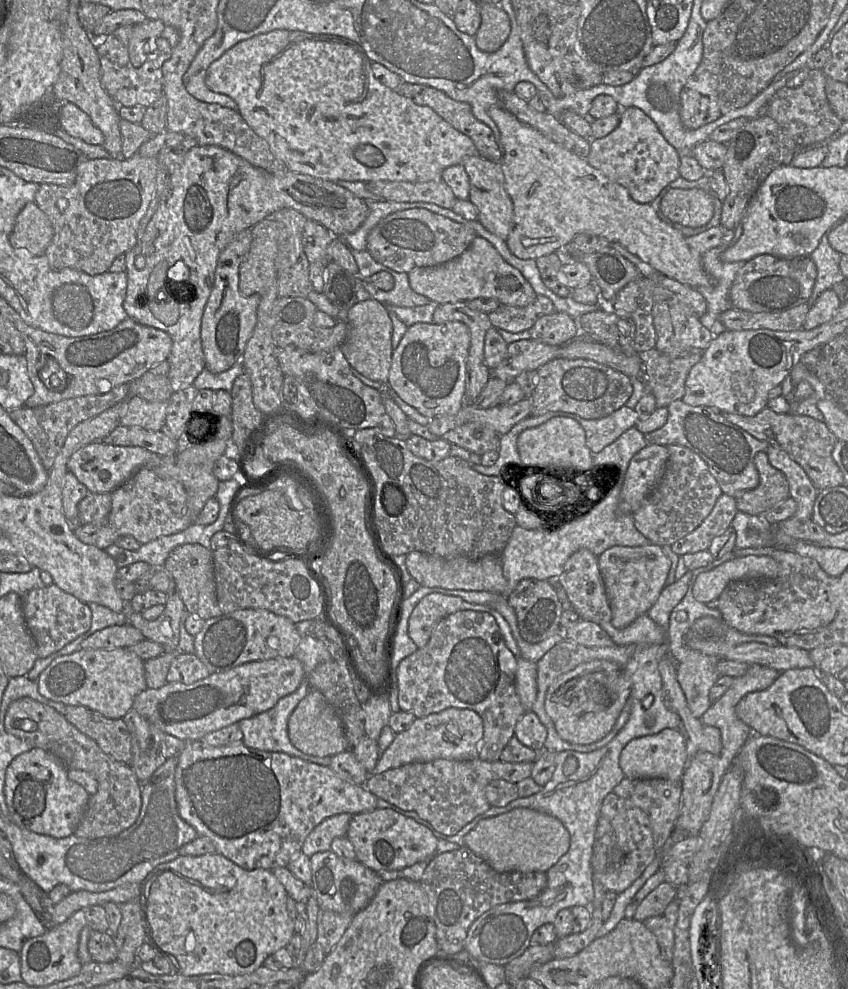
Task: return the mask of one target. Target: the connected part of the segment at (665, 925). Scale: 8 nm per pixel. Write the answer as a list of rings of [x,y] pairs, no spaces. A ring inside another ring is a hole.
[[[675,898],[660,915],[643,921],[655,936],[663,957],[671,962],[674,949],[674,927],[677,921],[679,898]]]

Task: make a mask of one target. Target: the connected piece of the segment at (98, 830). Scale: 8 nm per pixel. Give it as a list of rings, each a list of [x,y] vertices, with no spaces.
[[[24,697],[9,705],[4,726],[8,733],[33,741],[34,748],[44,749],[57,756],[68,769],[87,771],[97,779],[98,790],[89,798],[75,831],[76,836],[87,839],[111,837],[136,822],[142,807],[142,784],[132,767],[106,754],[95,740],[77,729],[64,715],[48,705]]]

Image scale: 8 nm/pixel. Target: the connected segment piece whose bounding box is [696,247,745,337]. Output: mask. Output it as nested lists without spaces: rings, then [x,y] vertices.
[[[712,248],[702,255],[702,266],[711,278],[711,285],[696,289],[707,302],[706,312],[699,318],[700,322],[714,337],[726,330],[720,322],[720,315],[732,307],[730,289],[737,272],[745,264],[743,261],[723,262],[720,256],[726,248]]]

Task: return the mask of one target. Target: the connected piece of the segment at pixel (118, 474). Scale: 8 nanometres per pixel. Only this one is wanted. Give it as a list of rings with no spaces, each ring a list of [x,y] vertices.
[[[102,441],[92,442],[77,450],[67,462],[67,470],[92,493],[112,493],[129,480],[155,454],[138,446],[115,446]]]

